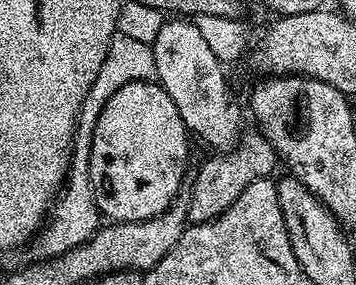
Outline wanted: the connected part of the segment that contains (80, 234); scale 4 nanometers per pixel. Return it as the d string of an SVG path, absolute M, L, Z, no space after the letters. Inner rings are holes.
M122 33L110 40L110 48L106 48L106 60L102 60L102 69L98 72L94 84L90 84L90 92L86 92L86 100L82 100L76 121L76 136L72 143L71 164L68 178L61 189L60 197L53 205L52 215L30 244L33 259L51 260L65 254L93 237L102 224L102 215L94 200L93 186L89 174L90 148L93 147L94 128L98 124L98 116L102 116L102 108L106 108L106 100L118 92L118 88L126 88L131 82L150 82L156 77L154 68L154 52L149 43L134 40Z

